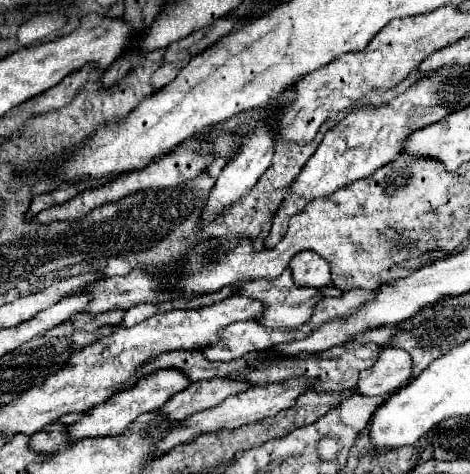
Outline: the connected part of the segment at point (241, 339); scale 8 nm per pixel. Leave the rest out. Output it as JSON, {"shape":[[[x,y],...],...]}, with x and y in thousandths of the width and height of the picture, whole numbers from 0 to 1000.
{"shape":[[[538,675],[530,679],[500,679],[496,688],[479,692],[470,700],[466,722],[453,730],[436,730],[432,751],[445,759],[500,759],[534,743],[568,738],[594,722],[619,722],[645,713],[640,696],[589,696],[589,692],[564,692]]]}

